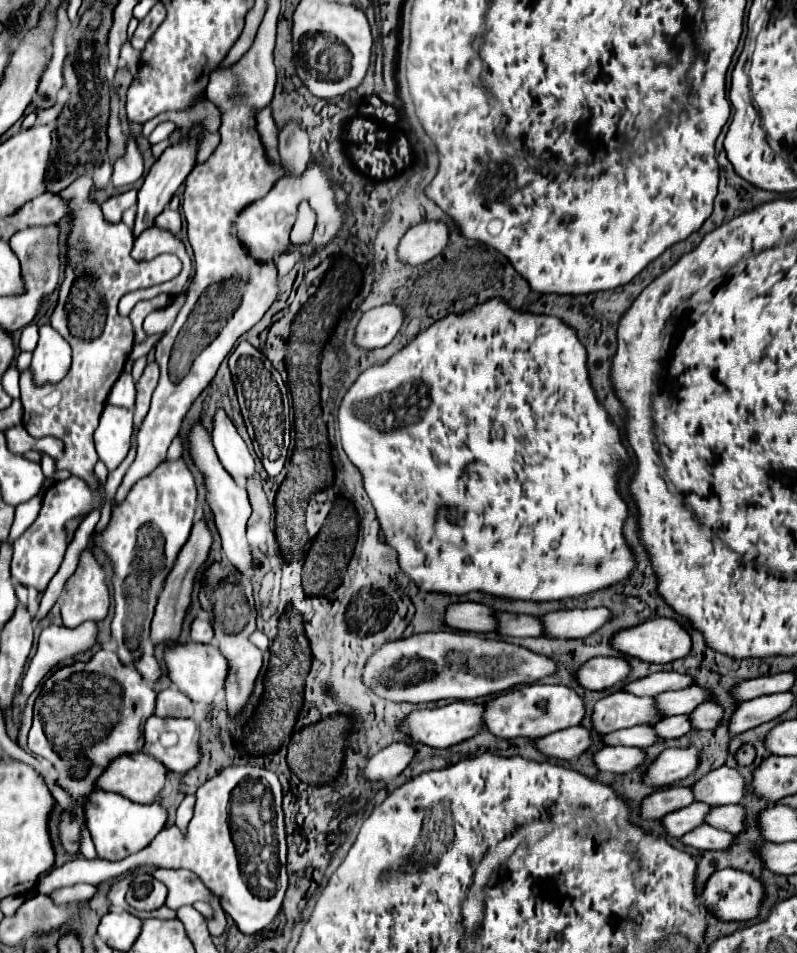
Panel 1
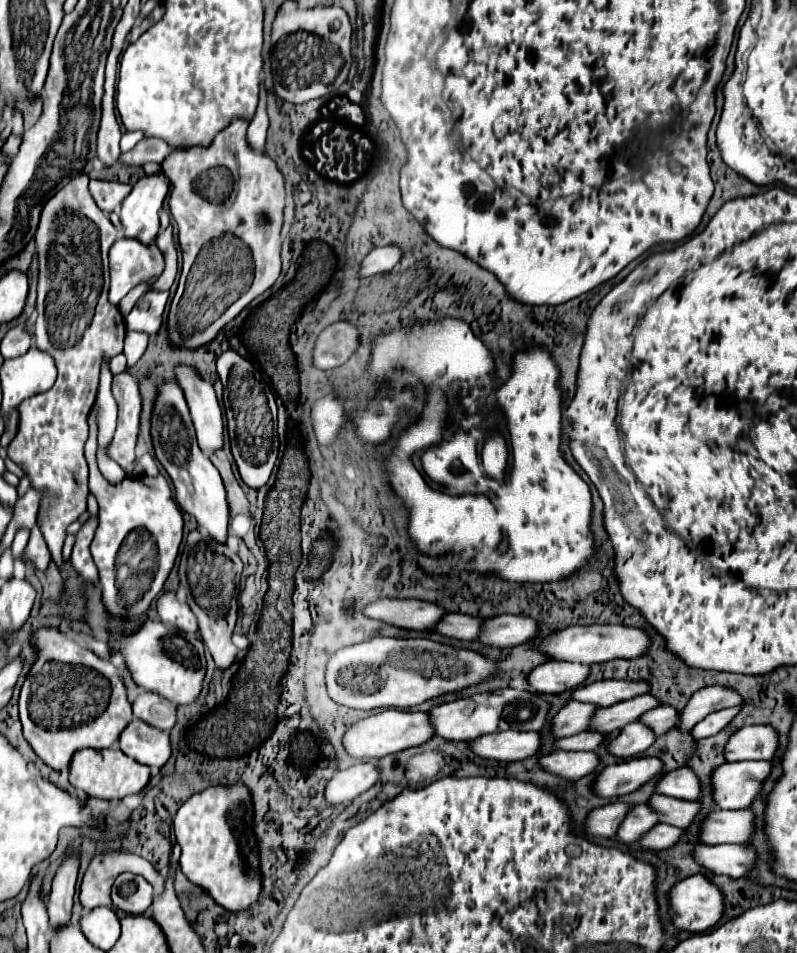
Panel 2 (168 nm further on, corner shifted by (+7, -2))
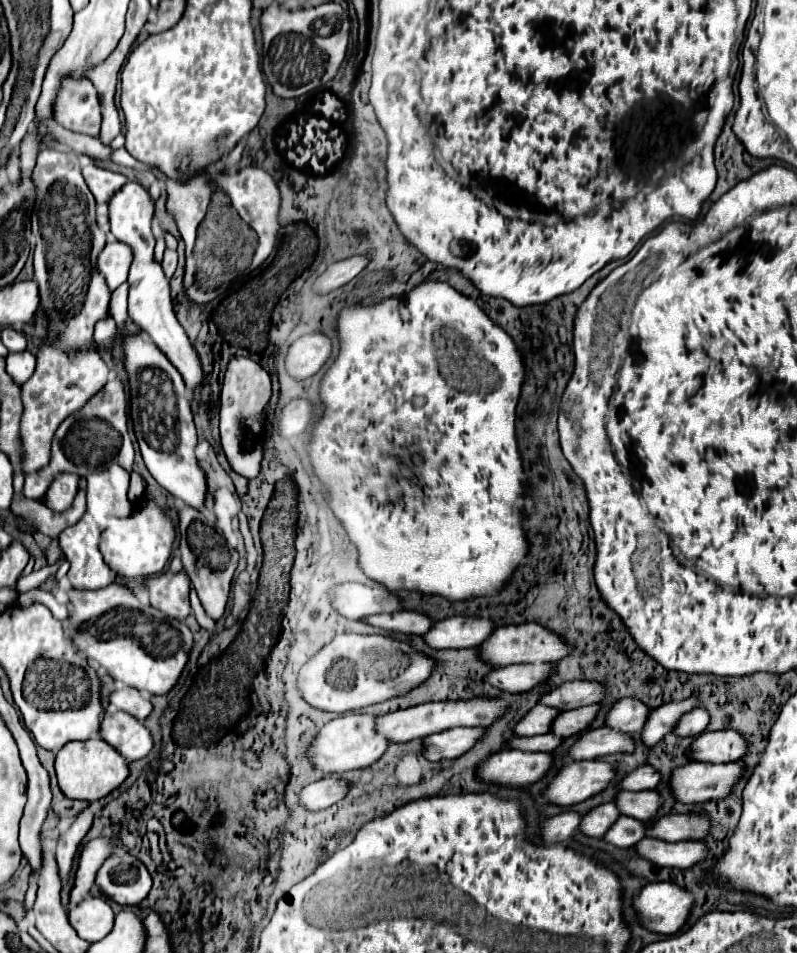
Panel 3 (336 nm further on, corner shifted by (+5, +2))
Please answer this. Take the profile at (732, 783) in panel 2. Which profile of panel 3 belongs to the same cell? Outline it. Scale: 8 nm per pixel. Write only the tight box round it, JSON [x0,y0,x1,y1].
[671,762,743,804]

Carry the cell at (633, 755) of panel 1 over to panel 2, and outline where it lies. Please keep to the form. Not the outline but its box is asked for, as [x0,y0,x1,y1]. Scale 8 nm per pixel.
[541,750,601,780]

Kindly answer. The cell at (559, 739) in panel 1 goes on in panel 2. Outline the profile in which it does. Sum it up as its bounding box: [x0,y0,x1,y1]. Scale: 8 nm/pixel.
[469,730,543,760]

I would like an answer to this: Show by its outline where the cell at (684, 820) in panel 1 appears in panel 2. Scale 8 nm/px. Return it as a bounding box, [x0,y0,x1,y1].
[617,804,659,844]

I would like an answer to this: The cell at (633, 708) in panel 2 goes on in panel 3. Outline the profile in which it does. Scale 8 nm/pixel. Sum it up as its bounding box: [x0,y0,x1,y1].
[549,706,599,738]

